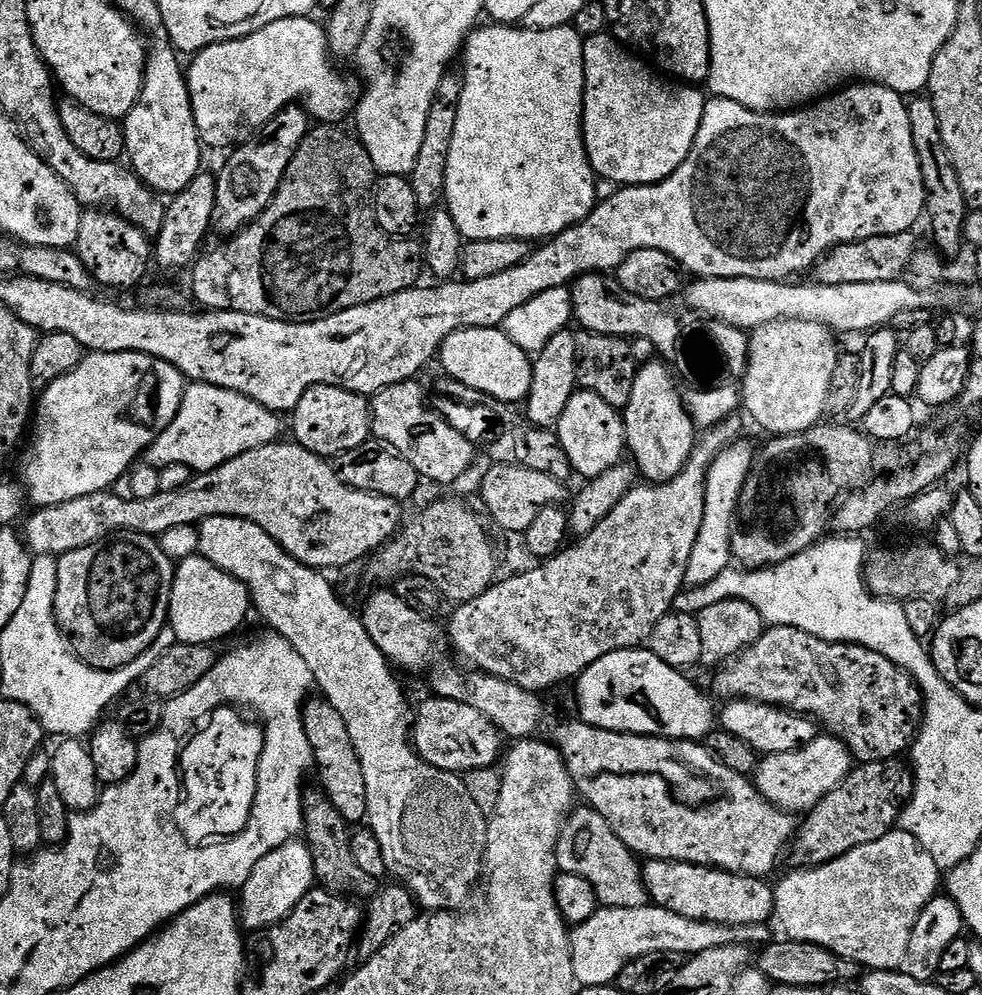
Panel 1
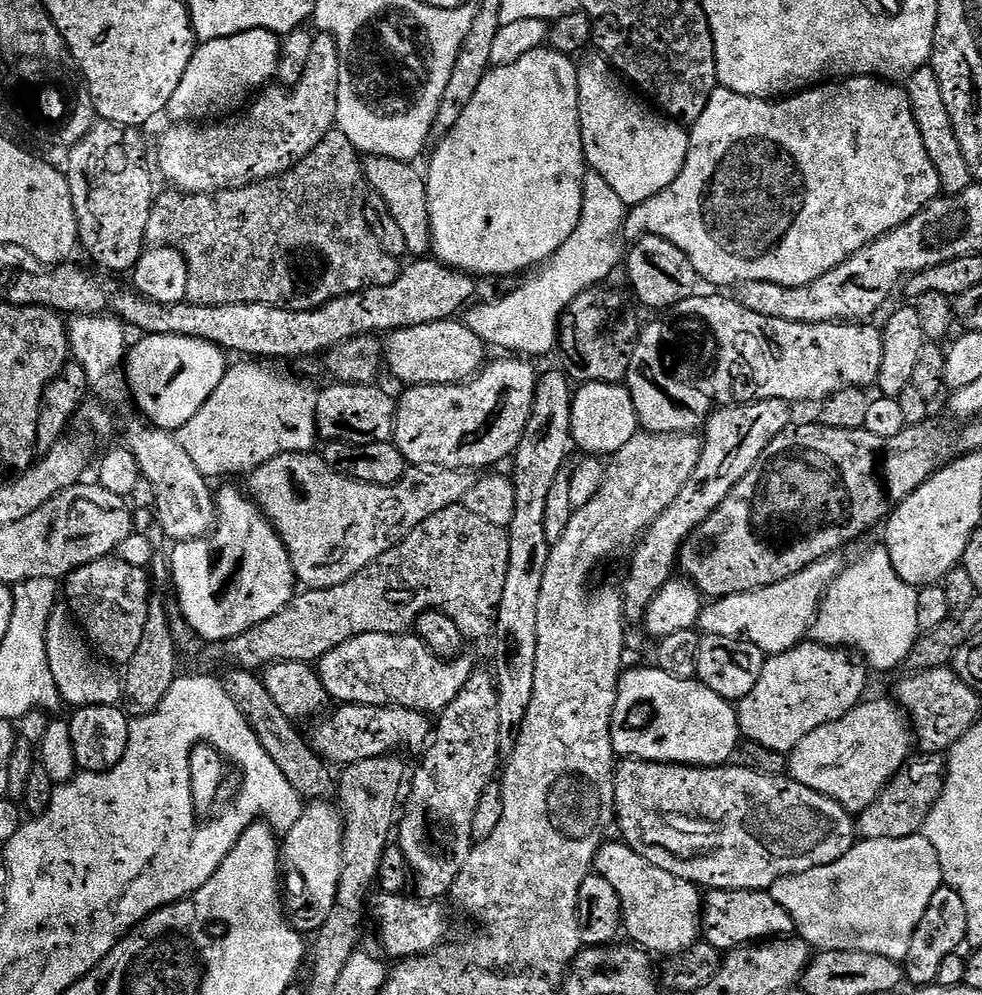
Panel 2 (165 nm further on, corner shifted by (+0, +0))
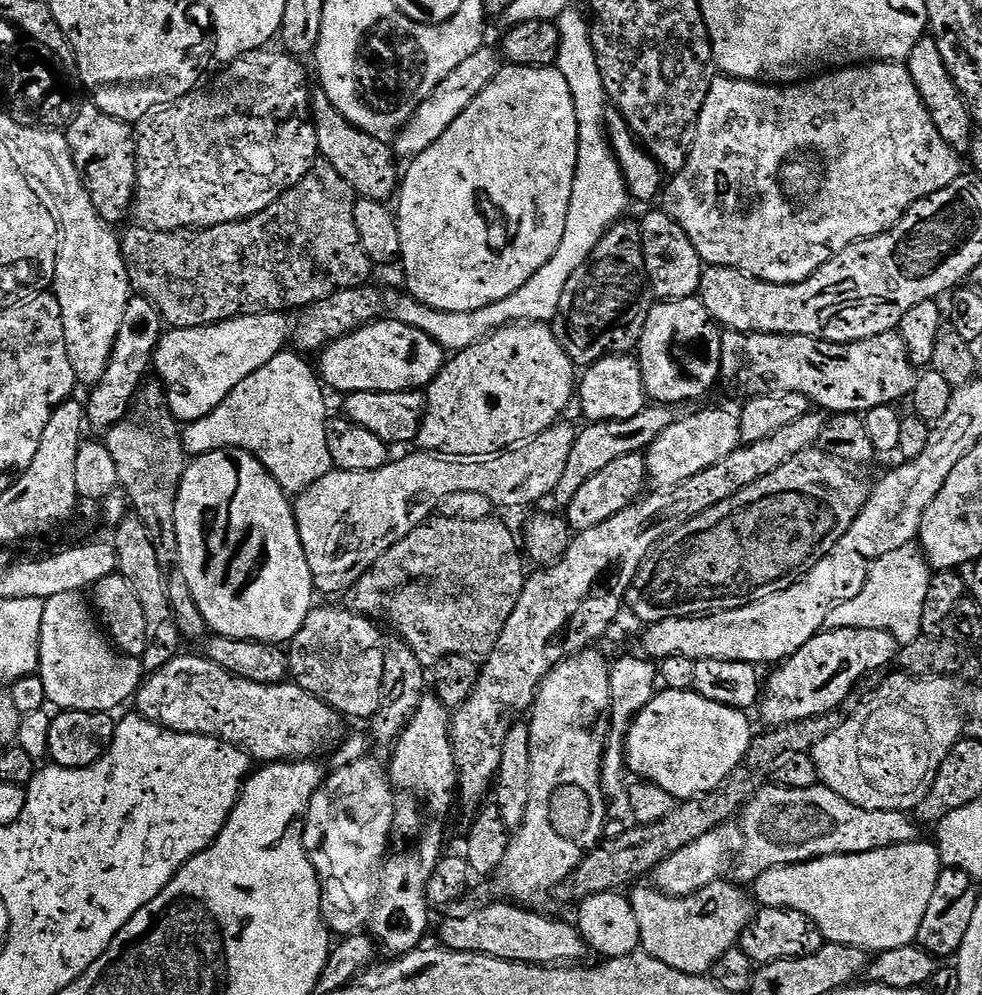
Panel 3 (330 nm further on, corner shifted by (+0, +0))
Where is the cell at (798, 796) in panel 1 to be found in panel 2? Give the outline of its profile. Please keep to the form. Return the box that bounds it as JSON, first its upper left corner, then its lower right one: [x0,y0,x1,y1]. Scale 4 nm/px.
[787,699,914,814]

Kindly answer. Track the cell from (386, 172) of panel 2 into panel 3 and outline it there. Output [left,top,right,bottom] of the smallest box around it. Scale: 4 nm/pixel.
[310,90,402,202]

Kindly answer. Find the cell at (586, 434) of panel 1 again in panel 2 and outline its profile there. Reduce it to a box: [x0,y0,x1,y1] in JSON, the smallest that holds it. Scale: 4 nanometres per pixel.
[572,383,640,458]

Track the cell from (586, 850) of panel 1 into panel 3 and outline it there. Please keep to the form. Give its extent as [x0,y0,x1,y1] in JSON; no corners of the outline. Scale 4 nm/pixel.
[630,878,754,976]

